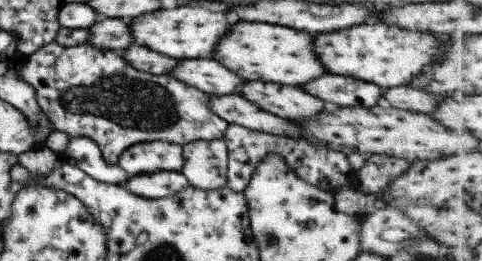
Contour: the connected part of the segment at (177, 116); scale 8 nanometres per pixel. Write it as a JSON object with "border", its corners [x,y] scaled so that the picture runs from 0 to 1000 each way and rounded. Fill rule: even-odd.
{"border":[[[110,161],[91,172],[60,211],[39,291],[73,337],[73,379],[110,471],[110,494],[147,525],[185,525],[207,567],[214,613],[228,632],[243,628],[257,579],[278,552],[334,536],[380,556],[405,536],[459,536],[477,483],[471,460],[434,414],[436,356],[371,310],[355,284],[317,287],[286,268],[239,195],[185,165],[129,176]]]}

